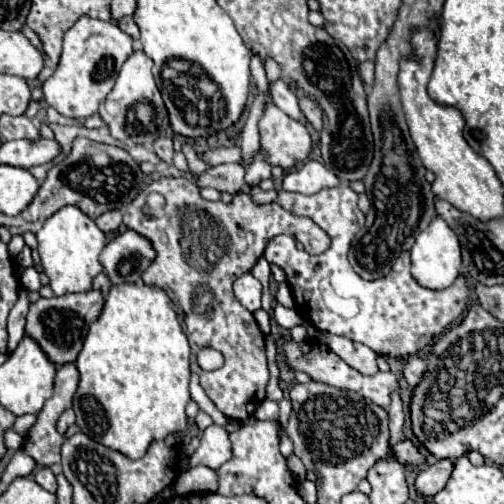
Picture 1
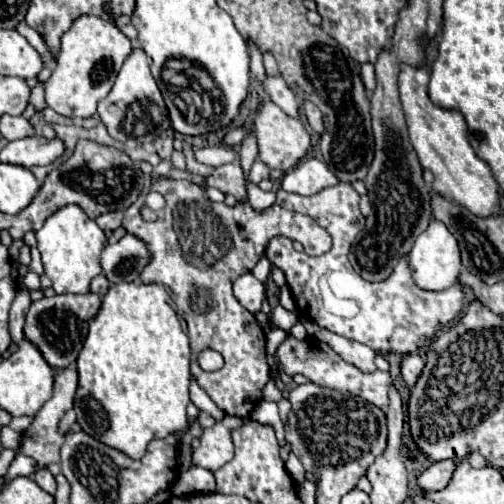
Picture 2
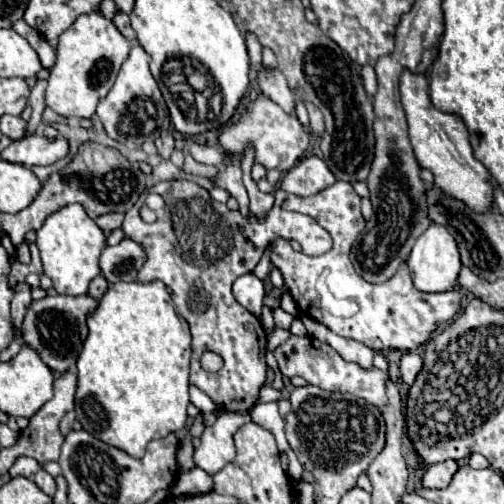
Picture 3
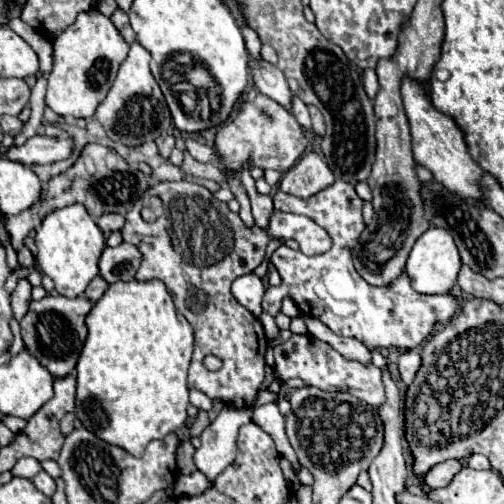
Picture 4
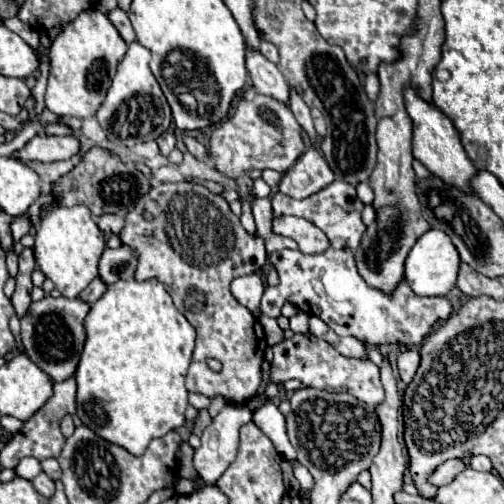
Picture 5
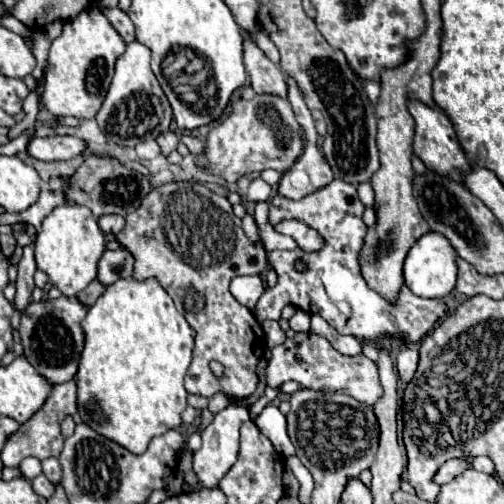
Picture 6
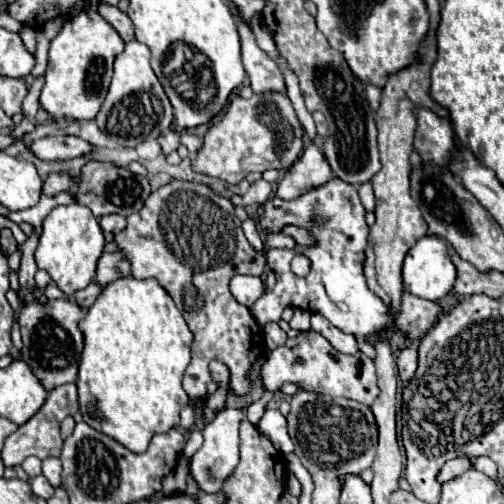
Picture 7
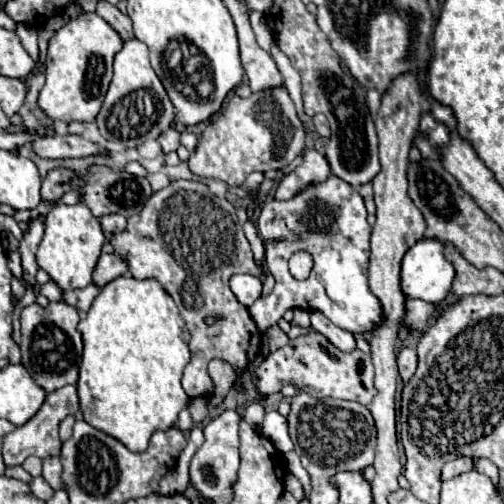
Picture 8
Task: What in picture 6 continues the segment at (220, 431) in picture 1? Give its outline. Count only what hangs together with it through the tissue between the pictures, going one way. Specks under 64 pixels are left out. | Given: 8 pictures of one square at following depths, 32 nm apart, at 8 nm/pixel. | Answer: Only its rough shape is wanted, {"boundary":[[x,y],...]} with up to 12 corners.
{"boundary":[[226,406],[202,432],[193,470],[216,488],[238,456],[246,406]]}

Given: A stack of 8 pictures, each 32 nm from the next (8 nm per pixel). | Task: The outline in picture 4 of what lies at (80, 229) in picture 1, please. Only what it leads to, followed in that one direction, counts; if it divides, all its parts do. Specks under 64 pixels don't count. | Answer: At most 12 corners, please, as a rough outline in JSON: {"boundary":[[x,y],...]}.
{"boundary":[[82,204],[36,230],[54,288],[80,296],[98,276],[106,238]]}

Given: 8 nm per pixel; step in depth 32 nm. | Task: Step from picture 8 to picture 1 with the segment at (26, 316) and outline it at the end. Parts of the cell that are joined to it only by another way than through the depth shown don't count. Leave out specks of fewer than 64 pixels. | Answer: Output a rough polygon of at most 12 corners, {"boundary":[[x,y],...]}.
{"boundary":[[96,290],[30,304],[26,334],[74,362],[104,308]]}

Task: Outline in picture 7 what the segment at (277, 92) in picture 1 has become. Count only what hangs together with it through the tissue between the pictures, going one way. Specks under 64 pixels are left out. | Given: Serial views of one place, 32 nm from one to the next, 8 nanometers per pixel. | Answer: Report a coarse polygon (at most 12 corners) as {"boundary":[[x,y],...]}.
{"boundary":[[238,22],[242,62],[256,94],[286,92],[274,60]]}

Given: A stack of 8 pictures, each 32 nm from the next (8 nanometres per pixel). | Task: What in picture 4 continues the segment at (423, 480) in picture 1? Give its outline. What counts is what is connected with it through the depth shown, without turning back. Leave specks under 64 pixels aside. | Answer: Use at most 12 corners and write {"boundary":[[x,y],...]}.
{"boundary":[[446,460],[430,468],[424,484],[444,488],[460,472],[458,460]]}

